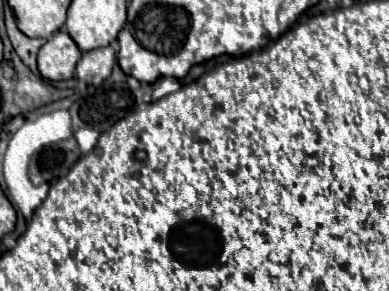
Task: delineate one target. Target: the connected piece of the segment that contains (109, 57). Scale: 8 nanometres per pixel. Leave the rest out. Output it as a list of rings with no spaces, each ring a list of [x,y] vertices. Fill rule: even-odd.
[[[112,46],[84,52],[76,66],[76,76],[88,86],[100,86],[104,80],[110,78],[114,62],[116,62],[116,52]]]

